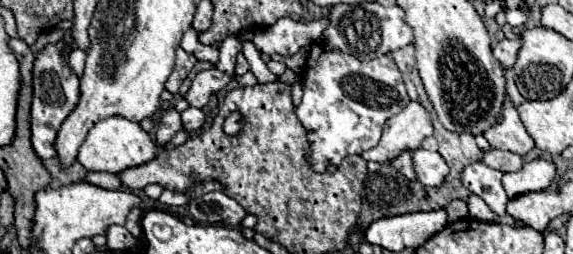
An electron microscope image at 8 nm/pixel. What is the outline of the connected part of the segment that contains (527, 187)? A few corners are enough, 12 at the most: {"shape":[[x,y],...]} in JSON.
{"shape":[[535,159],[501,183],[509,199],[543,191],[555,177],[555,165]]}

